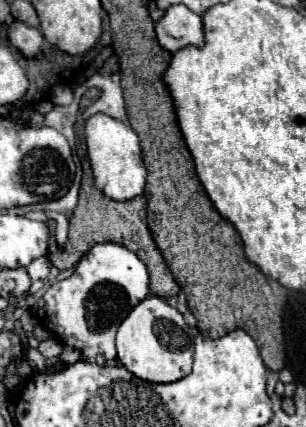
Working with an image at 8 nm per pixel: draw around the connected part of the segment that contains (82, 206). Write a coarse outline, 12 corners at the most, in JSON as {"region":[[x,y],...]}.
{"region":[[82,178],[68,242],[54,260],[72,268],[98,242],[132,250],[150,292],[180,292],[146,220],[147,202],[116,202]]}

